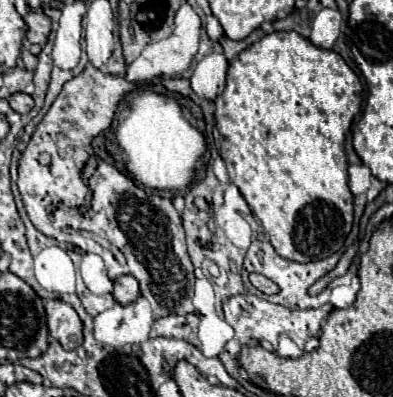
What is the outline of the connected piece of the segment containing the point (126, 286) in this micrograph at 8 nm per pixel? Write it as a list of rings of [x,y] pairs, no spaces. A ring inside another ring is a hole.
[[[122,276],[114,282],[114,292],[112,292],[114,300],[122,306],[126,306],[128,302],[134,302],[138,296],[140,296],[140,290],[138,290],[138,282],[134,276]]]

